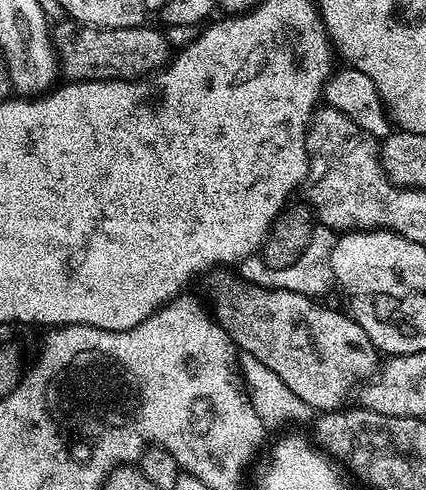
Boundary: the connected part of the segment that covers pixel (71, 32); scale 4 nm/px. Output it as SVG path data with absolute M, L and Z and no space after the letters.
M66 17L53 24L52 42L54 56L58 59L59 72L63 76L66 75L67 80L76 83L100 81L101 79L144 79L148 75L153 75L168 59L168 54L166 55L168 44L165 34L161 30L153 31L149 25L128 29L108 29L107 27L88 27Z

